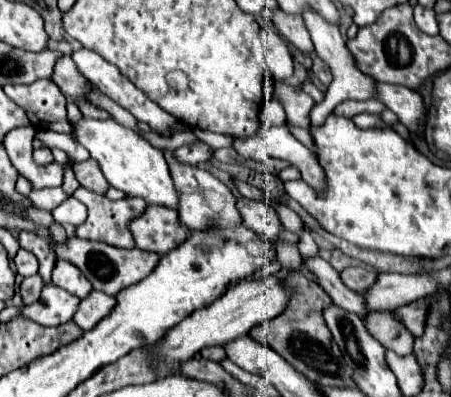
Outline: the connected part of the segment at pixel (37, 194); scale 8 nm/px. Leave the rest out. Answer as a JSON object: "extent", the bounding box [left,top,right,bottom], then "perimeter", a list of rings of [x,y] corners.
{"extent":[29,187,67,211],"perimeter":[[[45,187],[45,189],[41,189],[41,191],[31,191],[29,199],[35,203],[35,207],[41,207],[41,209],[51,211],[51,209],[55,209],[61,201],[67,199],[67,193],[65,193],[61,187],[57,187],[57,189],[47,189],[47,187]]]}

